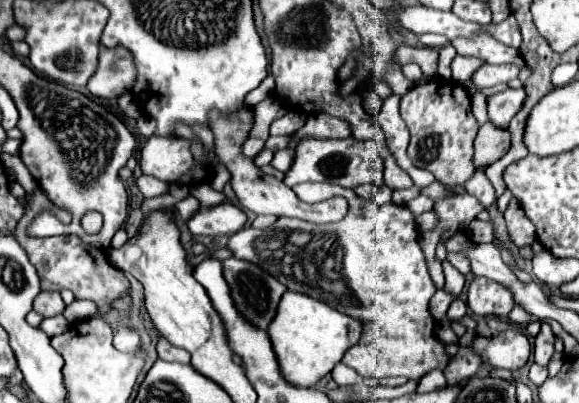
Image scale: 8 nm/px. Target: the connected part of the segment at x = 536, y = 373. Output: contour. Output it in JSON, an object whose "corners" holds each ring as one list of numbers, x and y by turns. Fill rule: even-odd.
{"corners":[[532,363,528,377,530,377,530,381,532,381,536,387,540,387,542,381,546,381,546,377,548,377,548,369,546,369,546,367,540,367,540,365,536,365,536,363]]}

